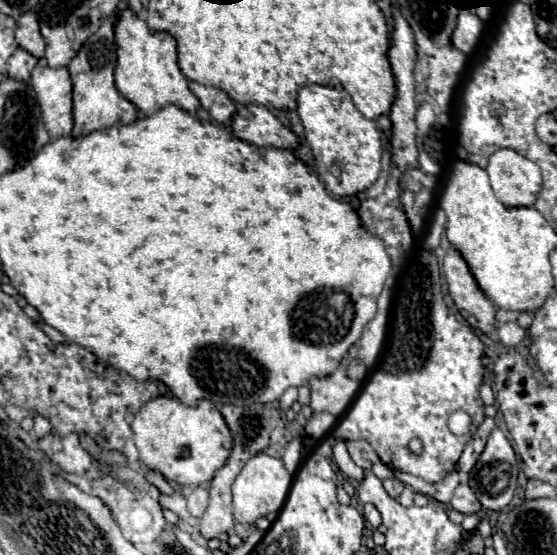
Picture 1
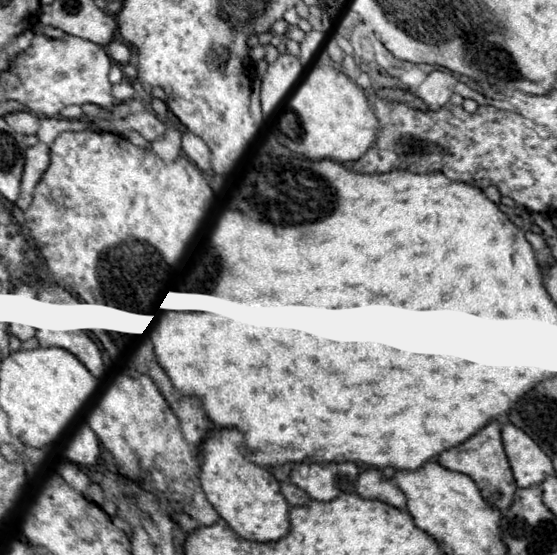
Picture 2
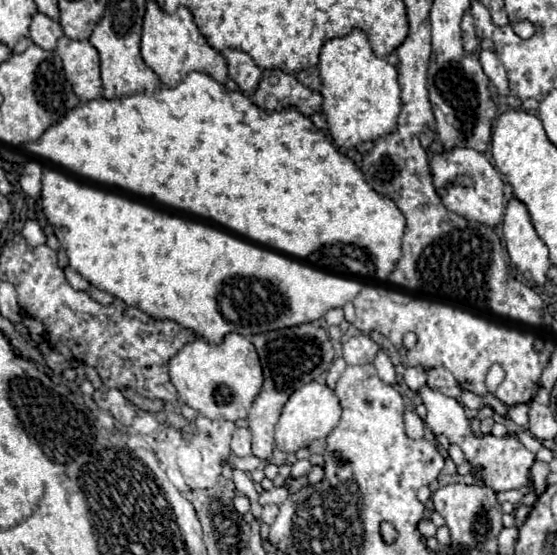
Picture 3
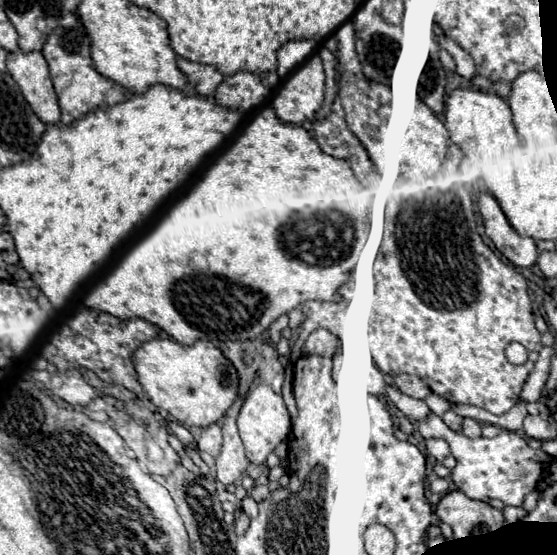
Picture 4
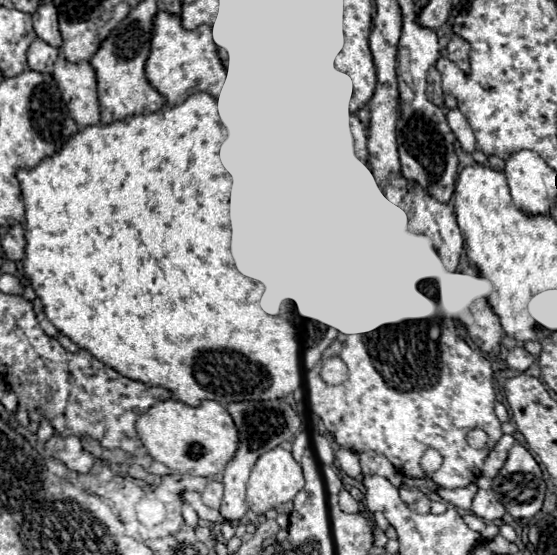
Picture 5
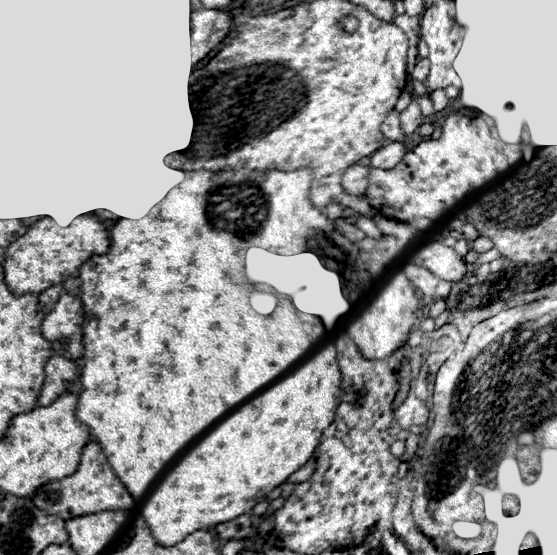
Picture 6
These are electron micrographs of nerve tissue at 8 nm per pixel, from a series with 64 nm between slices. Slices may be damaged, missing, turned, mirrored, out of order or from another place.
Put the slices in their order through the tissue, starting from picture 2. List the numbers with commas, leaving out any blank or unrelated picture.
2, 6, 4, 1, 5, 3

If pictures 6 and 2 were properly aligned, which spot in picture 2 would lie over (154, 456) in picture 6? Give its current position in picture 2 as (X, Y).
(449, 404)

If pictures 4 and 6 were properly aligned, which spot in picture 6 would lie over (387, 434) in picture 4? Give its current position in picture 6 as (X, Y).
(434, 149)

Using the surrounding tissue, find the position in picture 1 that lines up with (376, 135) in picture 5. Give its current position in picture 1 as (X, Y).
(393, 140)

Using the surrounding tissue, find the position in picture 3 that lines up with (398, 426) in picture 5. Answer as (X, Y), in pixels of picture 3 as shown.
(465, 339)

